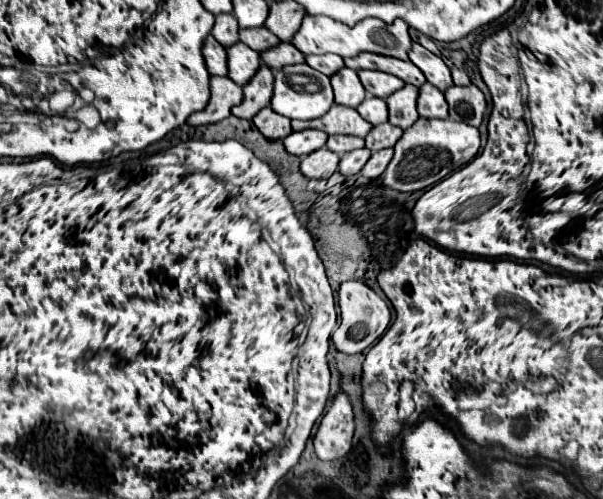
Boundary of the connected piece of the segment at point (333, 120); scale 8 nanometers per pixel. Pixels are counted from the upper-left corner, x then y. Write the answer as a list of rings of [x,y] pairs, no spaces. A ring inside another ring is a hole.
[[[333,105],[323,117],[311,119],[311,121],[291,121],[293,131],[303,131],[303,129],[319,129],[327,135],[355,135],[355,137],[365,137],[371,131],[371,125],[363,121],[363,117],[357,115],[355,109],[343,107],[343,105]]]

